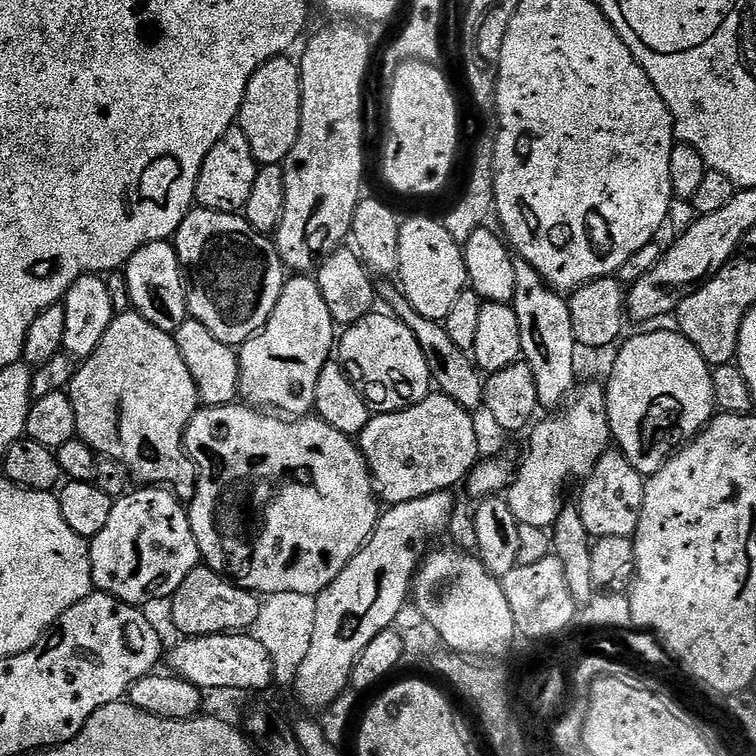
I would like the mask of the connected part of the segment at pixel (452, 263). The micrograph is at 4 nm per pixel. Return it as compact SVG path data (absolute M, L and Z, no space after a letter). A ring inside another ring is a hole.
M412 216L400 225L398 234L398 279L405 298L427 320L444 321L450 314L458 294L469 287L468 271L461 244L450 238L450 230L439 219Z

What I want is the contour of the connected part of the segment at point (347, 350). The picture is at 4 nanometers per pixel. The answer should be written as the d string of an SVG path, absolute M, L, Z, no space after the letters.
M374 310L366 318L347 325L339 333L338 360L343 364L344 372L352 380L353 386L364 396L369 409L377 413L400 412L404 408L414 406L427 398L434 388L430 366L426 362L426 354L422 354L422 346L418 346L418 338L414 338L410 326L406 326L391 314L383 316L380 310Z

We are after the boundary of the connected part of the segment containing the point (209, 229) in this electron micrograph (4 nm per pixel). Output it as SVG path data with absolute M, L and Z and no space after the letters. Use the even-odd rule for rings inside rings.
M199 206L193 207L188 213L188 217L182 222L182 226L176 231L174 237L176 253L180 259L180 267L184 270L184 279L188 290L188 315L193 320L202 322L202 326L206 326L206 330L210 330L210 334L214 334L214 338L218 338L218 342L226 342L233 346L245 344L251 336L263 328L264 323L270 318L270 314L274 310L274 306L278 306L278 298L284 289L286 279L286 269L284 263L280 261L280 252L276 248L275 243L265 233L256 232L249 226L243 215L233 214L230 212L215 212L209 208Z

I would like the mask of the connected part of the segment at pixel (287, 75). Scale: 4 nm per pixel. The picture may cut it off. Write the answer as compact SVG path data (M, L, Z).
M287 55L268 60L254 73L246 86L246 98L240 107L238 126L250 142L257 165L283 165L284 159L294 150L300 133L302 114L302 90L300 89L300 65Z

